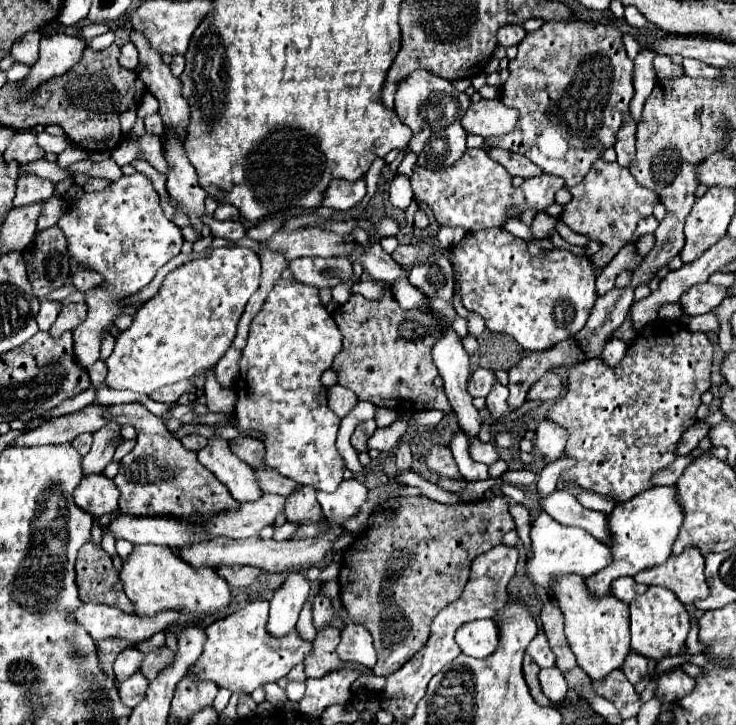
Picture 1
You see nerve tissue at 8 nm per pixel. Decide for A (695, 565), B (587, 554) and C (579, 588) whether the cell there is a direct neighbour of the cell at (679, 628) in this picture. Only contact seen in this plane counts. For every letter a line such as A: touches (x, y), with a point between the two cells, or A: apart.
A: touches (669, 590)
B: apart
C: touches (629, 629)

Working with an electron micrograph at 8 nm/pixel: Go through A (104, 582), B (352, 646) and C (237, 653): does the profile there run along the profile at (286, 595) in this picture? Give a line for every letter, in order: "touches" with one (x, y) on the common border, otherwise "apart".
A: apart
B: apart
C: touches (267, 630)

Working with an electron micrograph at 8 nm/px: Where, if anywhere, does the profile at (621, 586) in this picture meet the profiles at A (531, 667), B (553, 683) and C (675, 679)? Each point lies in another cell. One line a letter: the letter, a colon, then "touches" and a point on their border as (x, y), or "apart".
A: apart
B: apart
C: apart

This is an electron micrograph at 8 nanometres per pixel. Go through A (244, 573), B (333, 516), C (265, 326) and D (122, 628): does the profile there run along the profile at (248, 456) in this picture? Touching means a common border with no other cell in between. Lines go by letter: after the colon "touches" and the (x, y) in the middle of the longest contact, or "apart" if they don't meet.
A: apart
B: apart
C: touches (263, 450)
D: apart

